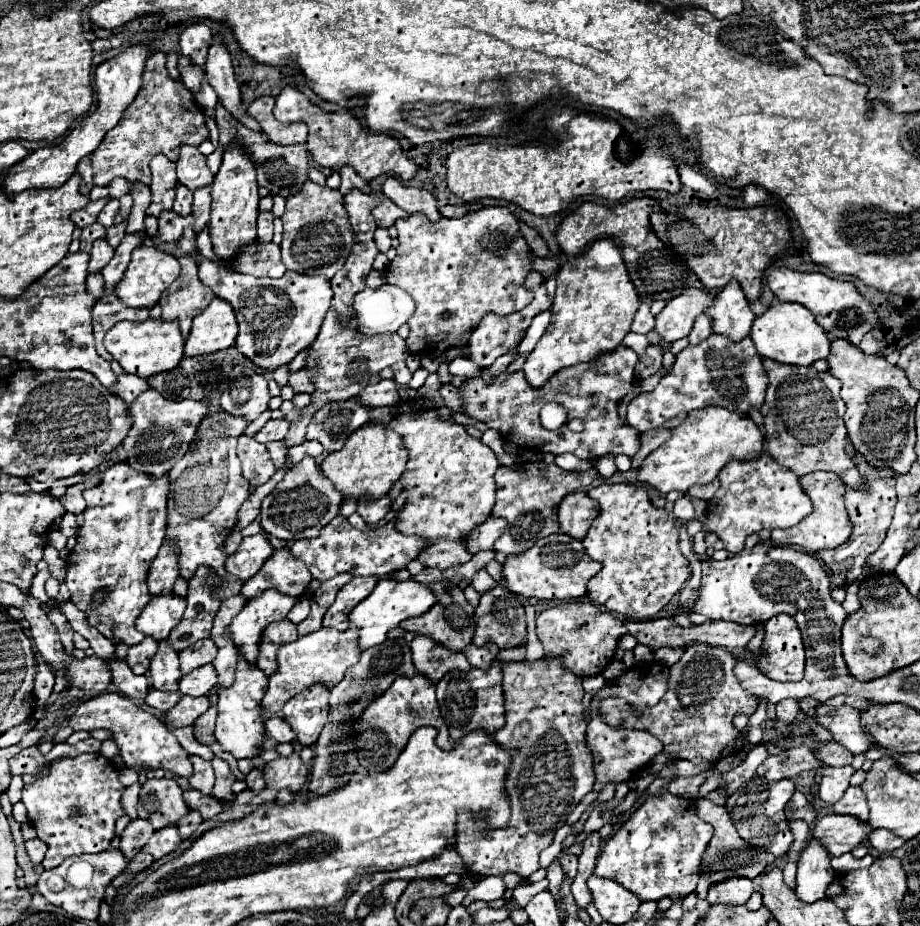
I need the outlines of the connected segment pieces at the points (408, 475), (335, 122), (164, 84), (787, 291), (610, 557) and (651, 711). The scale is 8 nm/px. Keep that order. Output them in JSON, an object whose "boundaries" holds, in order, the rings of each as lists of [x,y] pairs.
{"boundaries":[[[[420,406],[414,412],[396,414],[386,426],[400,434],[408,448],[408,464],[400,478],[406,502],[396,512],[398,532],[426,538],[426,550],[418,554],[424,566],[444,570],[468,562],[472,556],[462,538],[492,514],[496,454],[482,440],[472,438],[462,424],[442,420],[436,408]]],[[[284,86],[282,92],[276,98],[274,116],[280,122],[306,122],[310,128],[308,134],[308,150],[316,164],[328,166],[338,170],[340,166],[348,164],[352,166],[364,180],[372,180],[380,174],[396,174],[400,180],[410,180],[416,172],[416,164],[408,158],[404,158],[402,148],[396,138],[390,138],[386,134],[372,134],[352,112],[322,112],[316,104],[312,104],[300,90],[294,86]]],[[[150,54],[144,70],[144,86],[136,94],[134,102],[124,110],[122,120],[112,128],[100,146],[90,156],[94,168],[94,184],[106,186],[110,180],[122,176],[130,184],[144,182],[150,184],[150,160],[164,154],[170,160],[178,158],[182,144],[198,146],[208,138],[208,128],[204,124],[204,114],[192,98],[192,92],[182,84],[176,84],[166,72],[166,54]]],[[[774,268],[768,272],[768,286],[776,298],[782,302],[798,302],[804,304],[816,318],[816,322],[828,332],[832,330],[840,338],[848,338],[852,344],[858,346],[862,336],[878,326],[878,318],[870,308],[868,300],[862,298],[852,282],[830,278],[826,274],[814,272],[796,272],[790,268]]],[[[600,484],[590,488],[588,496],[600,504],[600,514],[594,518],[588,534],[582,538],[582,544],[590,558],[602,562],[602,570],[588,582],[588,596],[592,602],[604,604],[608,610],[630,620],[654,618],[690,576],[688,560],[678,550],[678,530],[672,514],[666,514],[664,508],[656,508],[648,498],[648,490],[636,484]]],[[[690,644],[682,658],[670,666],[668,692],[656,706],[648,708],[638,718],[626,700],[610,698],[602,702],[602,718],[615,728],[640,728],[654,734],[664,744],[664,752],[674,758],[694,764],[702,760],[718,762],[734,754],[738,730],[732,726],[732,718],[736,714],[752,714],[758,708],[758,696],[746,692],[734,676],[736,662],[738,660],[728,650],[722,650],[722,646]]]]}

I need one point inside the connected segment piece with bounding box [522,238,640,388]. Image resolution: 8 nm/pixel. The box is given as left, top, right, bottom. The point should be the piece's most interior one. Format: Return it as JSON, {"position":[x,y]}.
{"position":[595,301]}

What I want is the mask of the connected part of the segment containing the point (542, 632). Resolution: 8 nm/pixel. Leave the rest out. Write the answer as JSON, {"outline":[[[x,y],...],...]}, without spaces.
{"outline":[[[570,602],[548,608],[536,616],[536,634],[546,656],[562,656],[564,666],[578,676],[594,676],[614,658],[616,644],[626,634],[624,622],[592,602]]]}

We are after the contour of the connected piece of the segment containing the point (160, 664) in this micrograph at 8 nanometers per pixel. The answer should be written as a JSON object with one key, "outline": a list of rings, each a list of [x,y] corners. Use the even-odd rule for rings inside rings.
{"outline":[[[158,642],[158,652],[150,660],[150,680],[156,690],[178,690],[178,678],[182,676],[178,666],[178,652],[170,650],[170,642]]]}

